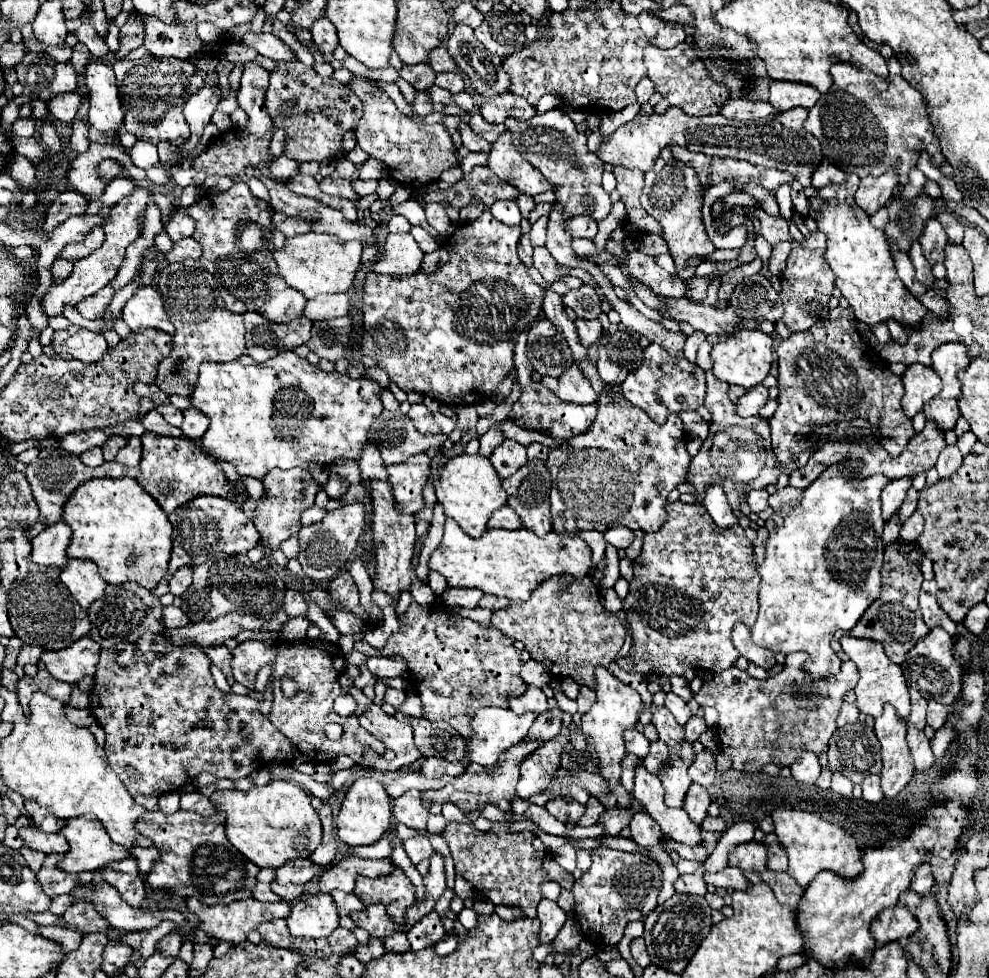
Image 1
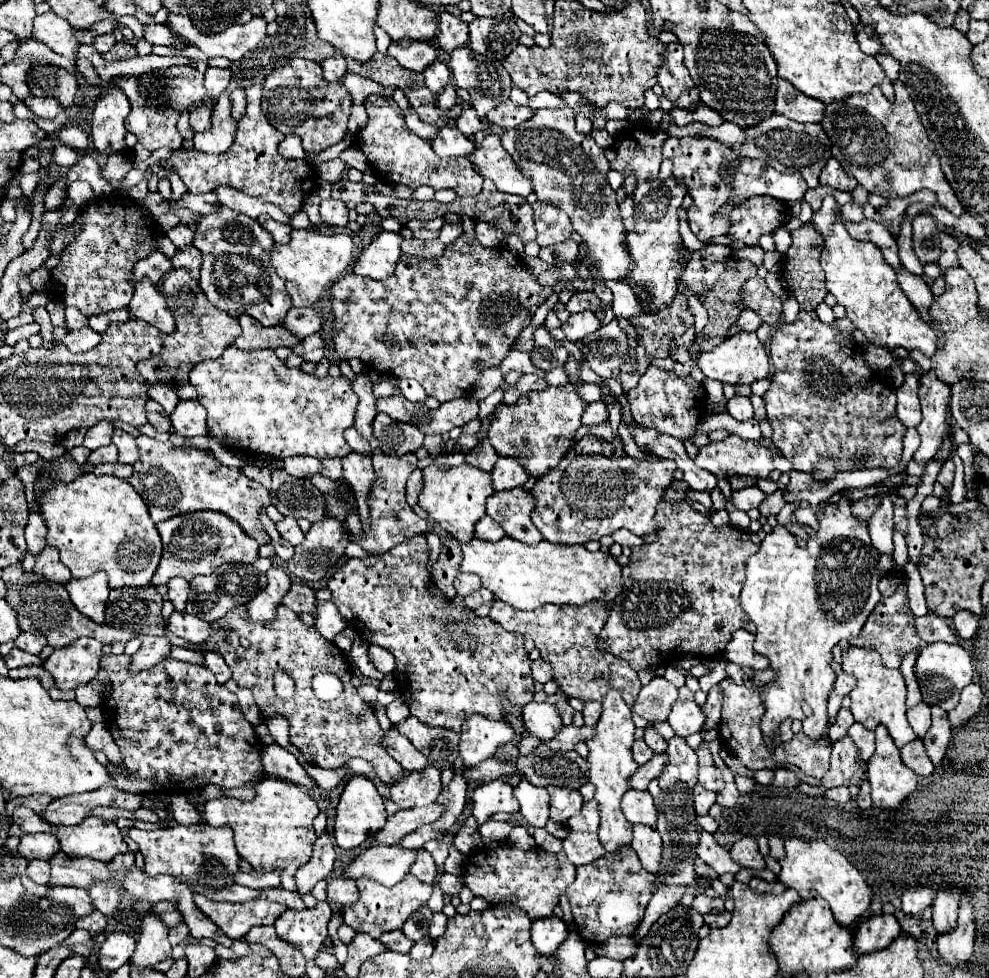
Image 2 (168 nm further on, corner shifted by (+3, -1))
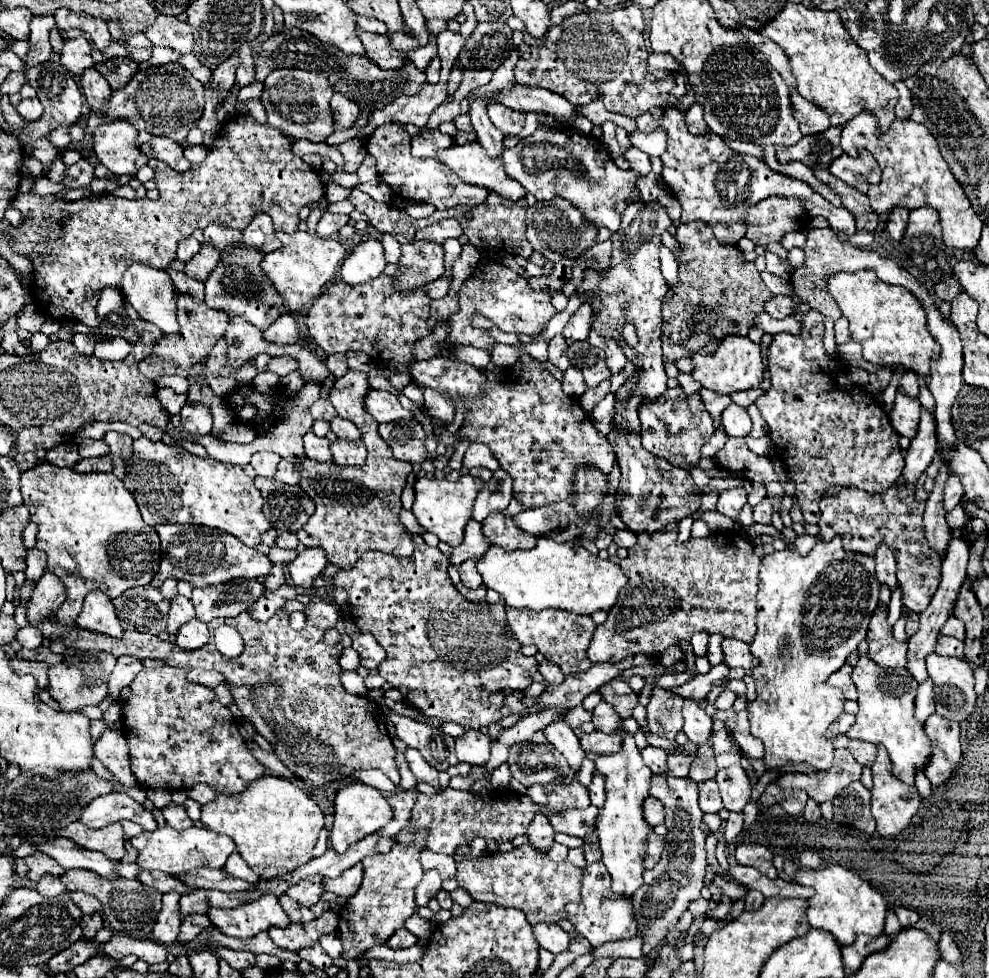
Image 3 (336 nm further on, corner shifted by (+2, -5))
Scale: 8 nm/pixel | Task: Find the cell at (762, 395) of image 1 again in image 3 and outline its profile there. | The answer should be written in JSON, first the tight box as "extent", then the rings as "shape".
{"extent":[723,404,751,436],"shape":[[[731,404],[723,410],[723,426],[725,426],[725,432],[727,436],[747,436],[751,432],[751,418],[747,414],[745,408],[737,406],[737,404]]]}

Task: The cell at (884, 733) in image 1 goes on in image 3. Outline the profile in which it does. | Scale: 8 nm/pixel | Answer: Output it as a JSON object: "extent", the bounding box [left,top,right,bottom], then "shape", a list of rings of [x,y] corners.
{"extent":[871,746,921,836],"shape":[[[877,746],[877,760],[871,766],[873,770],[873,788],[871,788],[871,812],[877,822],[877,832],[881,836],[897,836],[903,828],[909,826],[911,818],[915,816],[921,796],[915,786],[901,782],[897,776],[893,776],[893,764],[885,752],[885,748]]]}

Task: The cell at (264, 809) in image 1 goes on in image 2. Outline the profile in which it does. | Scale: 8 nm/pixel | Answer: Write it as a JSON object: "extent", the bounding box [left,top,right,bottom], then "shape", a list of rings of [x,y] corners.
{"extent":[204,778,318,891],"shape":[[[262,778],[256,784],[256,798],[252,802],[240,802],[234,798],[216,798],[204,804],[204,816],[210,826],[228,826],[234,830],[238,854],[250,862],[256,872],[278,870],[281,887],[296,891],[296,870],[306,864],[312,856],[312,846],[316,842],[316,832],[312,820],[318,816],[318,804],[310,794],[280,778]]]}

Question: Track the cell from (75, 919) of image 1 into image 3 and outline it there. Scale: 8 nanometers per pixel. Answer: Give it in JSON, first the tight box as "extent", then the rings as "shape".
{"extent":[81,914,103,938],"shape":[[[85,914],[81,918],[81,928],[83,928],[85,938],[93,938],[97,934],[97,930],[103,928],[103,916],[101,914]]]}

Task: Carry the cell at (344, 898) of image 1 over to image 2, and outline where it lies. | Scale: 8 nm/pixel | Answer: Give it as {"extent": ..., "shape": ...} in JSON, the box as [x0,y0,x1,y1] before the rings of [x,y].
{"extent":[328,876,358,906],"shape":[[[334,876],[328,880],[328,898],[338,902],[340,906],[348,904],[348,902],[356,902],[358,898],[358,888],[356,882],[352,880],[344,880],[344,876]]]}

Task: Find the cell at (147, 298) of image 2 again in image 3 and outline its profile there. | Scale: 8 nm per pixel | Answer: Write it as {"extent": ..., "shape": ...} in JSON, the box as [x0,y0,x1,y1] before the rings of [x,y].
{"extent":[123,264,179,334],"shape":[[[133,264],[127,268],[127,272],[123,274],[123,294],[127,296],[127,302],[137,310],[137,314],[147,320],[153,322],[157,328],[161,328],[163,334],[177,334],[179,332],[179,322],[177,322],[177,314],[175,314],[175,290],[171,284],[171,278],[165,270],[157,270],[157,268],[149,268],[145,264]]]}

